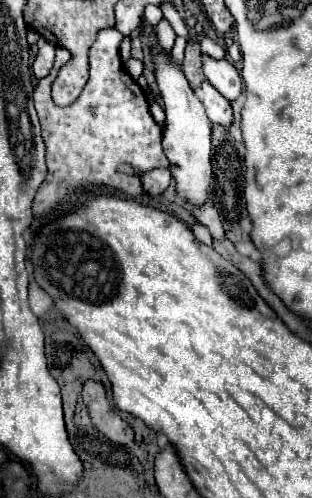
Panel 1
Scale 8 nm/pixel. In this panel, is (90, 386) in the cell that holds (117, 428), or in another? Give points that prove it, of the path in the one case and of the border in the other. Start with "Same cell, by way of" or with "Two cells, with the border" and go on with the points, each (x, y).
Same cell, by way of (102, 407)

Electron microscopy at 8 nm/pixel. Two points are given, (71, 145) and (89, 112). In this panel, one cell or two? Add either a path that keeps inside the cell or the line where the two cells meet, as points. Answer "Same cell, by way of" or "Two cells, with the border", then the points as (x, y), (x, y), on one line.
Same cell, by way of (78, 129)

